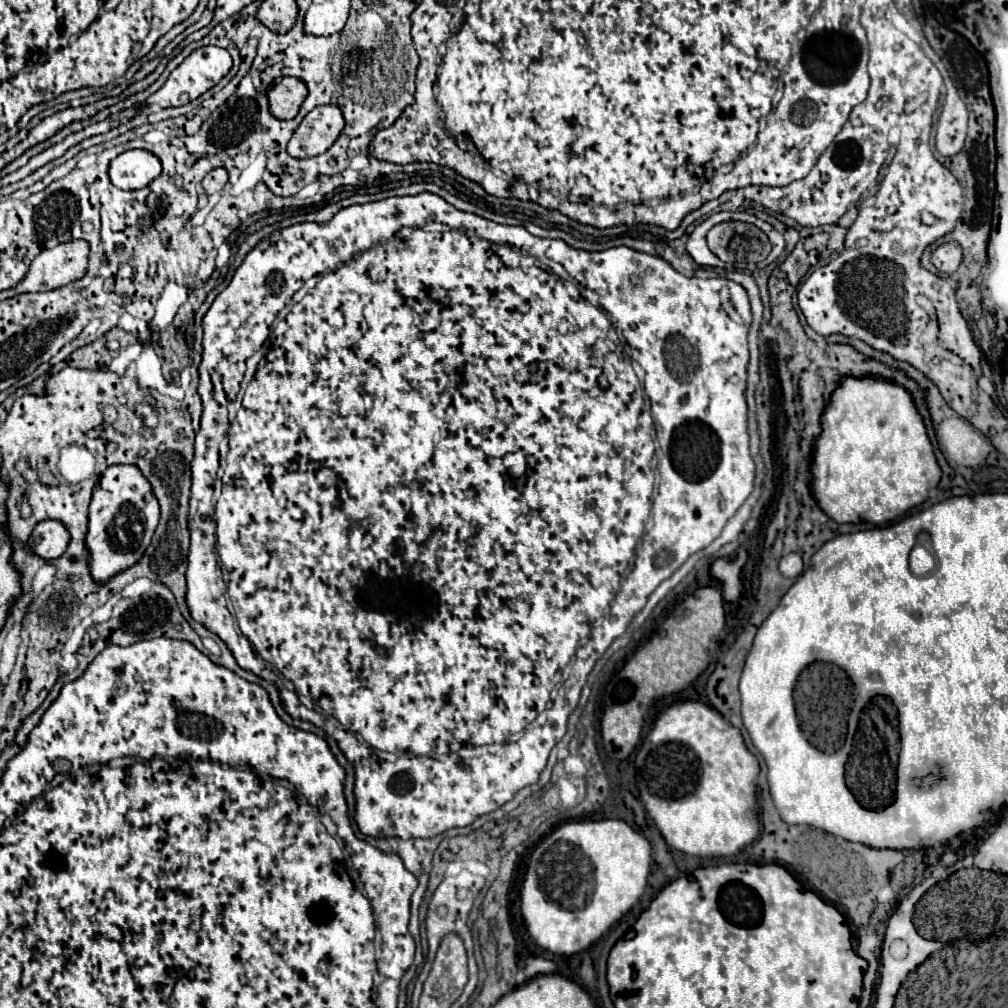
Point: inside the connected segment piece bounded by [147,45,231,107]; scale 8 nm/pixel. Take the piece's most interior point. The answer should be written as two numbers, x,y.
205,67

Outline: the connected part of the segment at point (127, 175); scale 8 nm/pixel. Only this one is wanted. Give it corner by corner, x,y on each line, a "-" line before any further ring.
129,149
117,155
109,165
111,183
125,191
143,189
159,175
161,175
159,157
145,149

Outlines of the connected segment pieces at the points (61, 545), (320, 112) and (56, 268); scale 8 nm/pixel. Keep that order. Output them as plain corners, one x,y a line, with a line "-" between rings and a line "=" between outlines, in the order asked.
45,519
33,529
29,543
39,557
57,559
69,545
69,531
65,531
65,525
61,521
=
337,105
315,107
295,129
287,153
295,159
309,159
325,153
339,137
345,121
=
69,241
53,249
45,249
37,255
23,277
23,281
13,287
7,297
29,293
29,291
51,291
81,279
87,273
89,263
89,243

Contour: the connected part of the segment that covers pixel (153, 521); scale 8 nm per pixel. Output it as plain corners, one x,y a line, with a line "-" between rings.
113,465
101,475
93,489
89,505
89,533
87,547
91,551
91,575
103,583
115,573
135,565
151,543
153,531
159,523
159,503
153,495
151,483
141,475
139,467

